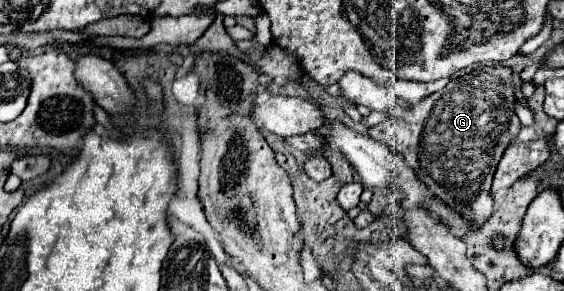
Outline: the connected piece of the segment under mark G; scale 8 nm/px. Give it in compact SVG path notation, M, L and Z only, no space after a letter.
M494 64L476 68L470 74L450 80L442 90L426 96L414 106L398 98L398 106L390 112L390 120L386 120L380 130L394 130L394 152L402 152L402 156L406 156L410 168L418 172L418 178L430 188L430 192L434 192L434 196L446 200L450 208L466 212L466 216L470 216L470 220L474 220L476 224L482 224L492 214L494 206L494 200L490 196L492 176L504 150L518 136L520 128L522 126L516 116L514 72L508 66Z

